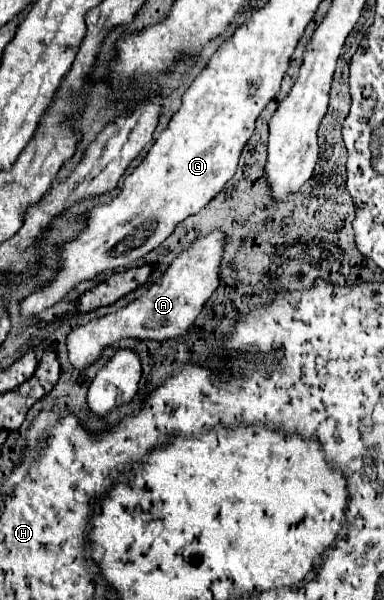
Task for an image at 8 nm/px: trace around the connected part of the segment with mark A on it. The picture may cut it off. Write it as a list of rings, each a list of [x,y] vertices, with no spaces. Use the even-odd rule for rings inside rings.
[[[212,231],[204,237],[198,237],[188,249],[184,249],[160,275],[154,279],[152,287],[140,295],[138,299],[130,301],[126,307],[118,309],[100,319],[92,319],[90,323],[76,327],[68,335],[68,355],[70,363],[78,369],[88,367],[92,361],[100,357],[100,353],[122,339],[154,339],[164,341],[178,335],[184,335],[198,313],[202,311],[208,297],[216,291],[220,283],[220,263],[226,245],[226,235],[222,231]]]

